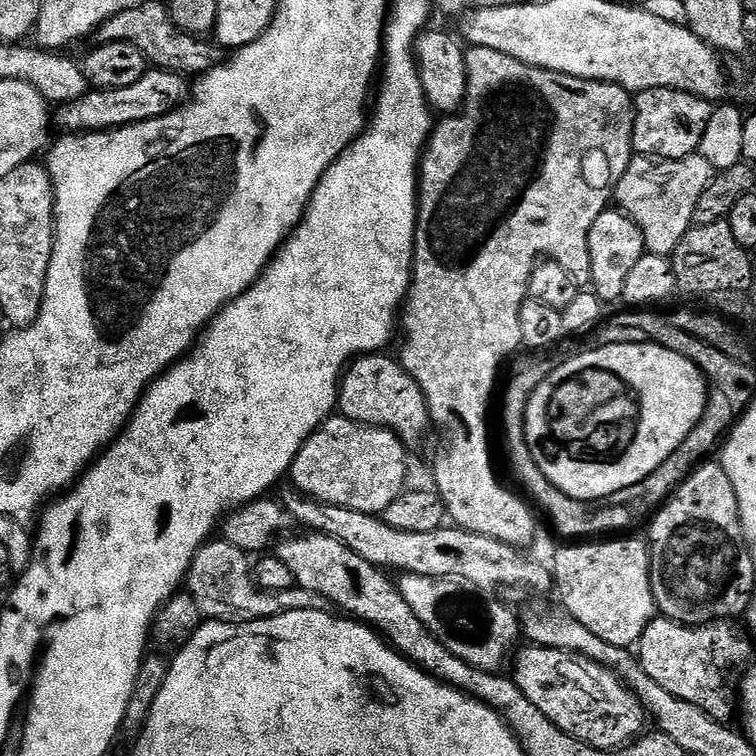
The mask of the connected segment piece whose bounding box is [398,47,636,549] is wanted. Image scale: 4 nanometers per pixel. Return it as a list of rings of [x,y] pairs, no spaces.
[[[469,47],[464,53],[466,64],[466,94],[464,107],[455,114],[448,114],[444,120],[435,125],[428,143],[424,146],[424,155],[420,158],[420,175],[418,177],[418,203],[416,206],[416,255],[412,262],[412,284],[404,298],[402,315],[398,328],[404,337],[400,340],[400,364],[422,390],[424,400],[428,403],[428,414],[433,425],[444,428],[440,432],[440,449],[436,452],[436,461],[432,464],[432,476],[436,479],[435,491],[445,506],[445,513],[451,523],[470,533],[482,534],[484,537],[496,538],[523,549],[536,532],[536,522],[527,504],[512,491],[503,488],[496,477],[496,468],[492,465],[492,444],[488,441],[488,407],[492,404],[492,395],[497,395],[496,379],[500,376],[500,367],[507,356],[512,356],[522,348],[522,326],[520,325],[520,308],[529,299],[528,283],[536,265],[542,258],[556,260],[572,275],[578,286],[591,285],[590,278],[590,226],[594,218],[602,214],[613,203],[614,192],[618,182],[630,166],[634,149],[632,146],[632,127],[636,121],[633,93],[617,84],[607,84],[604,80],[583,80],[566,74],[551,72],[545,68],[531,68],[528,64],[510,58],[489,48]]]

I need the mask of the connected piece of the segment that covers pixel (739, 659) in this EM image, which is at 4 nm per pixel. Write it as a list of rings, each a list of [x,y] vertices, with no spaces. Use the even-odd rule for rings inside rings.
[[[657,615],[646,626],[638,645],[638,659],[642,670],[670,690],[674,698],[694,702],[698,710],[706,710],[710,718],[731,721],[734,712],[734,688],[728,685],[732,668],[747,665],[752,656],[752,644],[740,637],[731,619],[712,620],[709,624],[679,624],[669,616]]]

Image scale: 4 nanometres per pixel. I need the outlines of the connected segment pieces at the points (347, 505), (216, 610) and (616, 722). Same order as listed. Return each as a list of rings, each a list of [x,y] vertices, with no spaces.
[[[333,414],[308,437],[290,469],[295,491],[330,506],[380,516],[408,483],[406,445],[389,428],[359,424]]]
[[[222,538],[209,539],[198,549],[188,571],[186,592],[194,598],[201,617],[208,620],[261,620],[290,610],[323,612],[326,608],[324,597],[305,588],[293,586],[281,592],[268,592],[257,586],[252,578],[249,553],[238,550],[238,546],[230,546],[230,542]]]
[[[521,647],[514,656],[516,685],[526,698],[530,698],[530,702],[534,702],[534,706],[538,706],[538,710],[542,710],[542,714],[546,714],[546,718],[550,718],[554,726],[575,740],[602,749],[606,754],[625,747],[645,731],[646,713],[640,699],[634,692],[628,691],[616,673],[573,652],[527,647]]]

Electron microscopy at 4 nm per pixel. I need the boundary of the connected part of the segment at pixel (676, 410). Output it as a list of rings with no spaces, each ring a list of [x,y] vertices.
[[[643,342],[641,344],[602,345],[601,348],[589,347],[577,354],[576,357],[570,358],[569,361],[562,362],[544,379],[542,386],[538,386],[538,390],[534,390],[534,394],[528,399],[524,415],[524,440],[528,444],[528,449],[538,470],[542,470],[544,477],[562,495],[569,496],[571,500],[591,502],[598,498],[606,498],[610,494],[618,494],[618,490],[635,488],[636,485],[644,483],[648,476],[667,462],[683,444],[683,440],[694,430],[696,423],[702,418],[703,412],[707,408],[709,397],[710,385],[699,366],[690,358],[683,357],[682,354],[678,354],[674,350],[663,348],[660,344]]]

